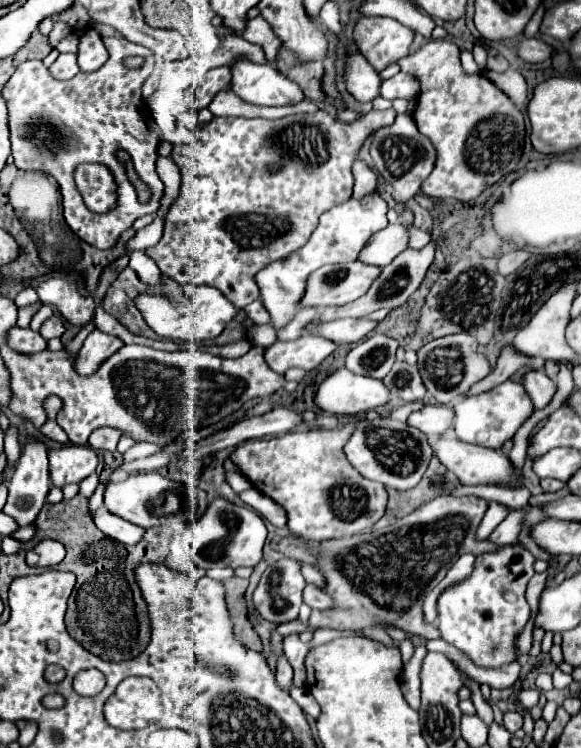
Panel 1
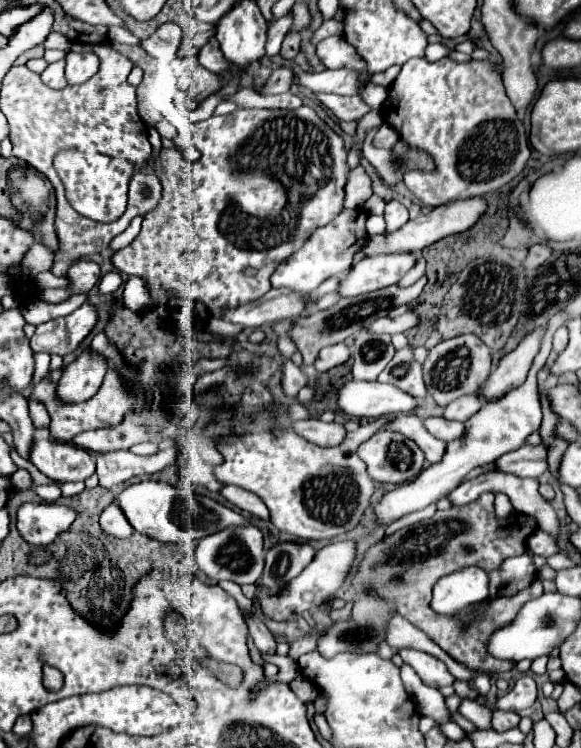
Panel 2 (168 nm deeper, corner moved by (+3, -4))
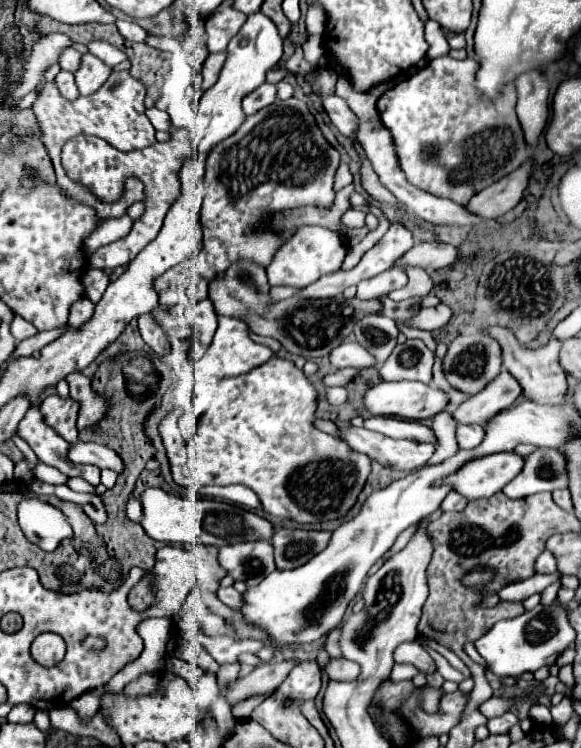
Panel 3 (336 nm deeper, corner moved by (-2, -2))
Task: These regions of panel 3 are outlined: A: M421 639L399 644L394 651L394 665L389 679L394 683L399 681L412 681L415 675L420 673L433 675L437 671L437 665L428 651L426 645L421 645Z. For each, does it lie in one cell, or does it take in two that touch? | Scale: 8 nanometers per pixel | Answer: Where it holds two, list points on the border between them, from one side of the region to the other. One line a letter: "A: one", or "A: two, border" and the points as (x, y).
A: two, border (394, 662), (409, 662), (421, 672)

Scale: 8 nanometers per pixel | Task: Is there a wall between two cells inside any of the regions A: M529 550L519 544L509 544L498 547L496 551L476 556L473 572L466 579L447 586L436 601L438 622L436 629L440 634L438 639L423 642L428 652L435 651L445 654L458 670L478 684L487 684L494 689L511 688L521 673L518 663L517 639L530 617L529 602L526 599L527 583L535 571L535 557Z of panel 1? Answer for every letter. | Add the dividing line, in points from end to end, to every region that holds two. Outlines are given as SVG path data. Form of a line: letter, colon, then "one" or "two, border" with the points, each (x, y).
A: two, border (439, 638), (483, 668), (497, 668), (516, 661)

